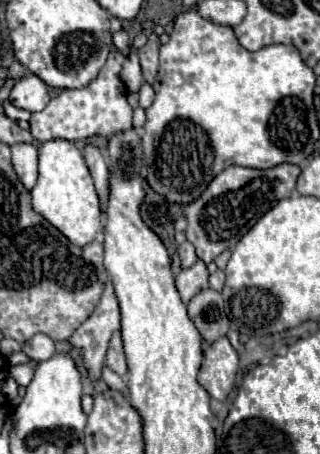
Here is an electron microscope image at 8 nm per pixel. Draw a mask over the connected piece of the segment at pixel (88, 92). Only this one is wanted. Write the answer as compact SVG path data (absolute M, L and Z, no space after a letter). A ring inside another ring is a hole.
M112 50L106 64L100 68L98 78L82 90L62 90L42 112L34 112L30 118L30 134L40 140L90 140L94 134L112 136L118 130L128 130L132 126L132 108L126 102L126 86L120 82L118 72L122 68L124 54Z

